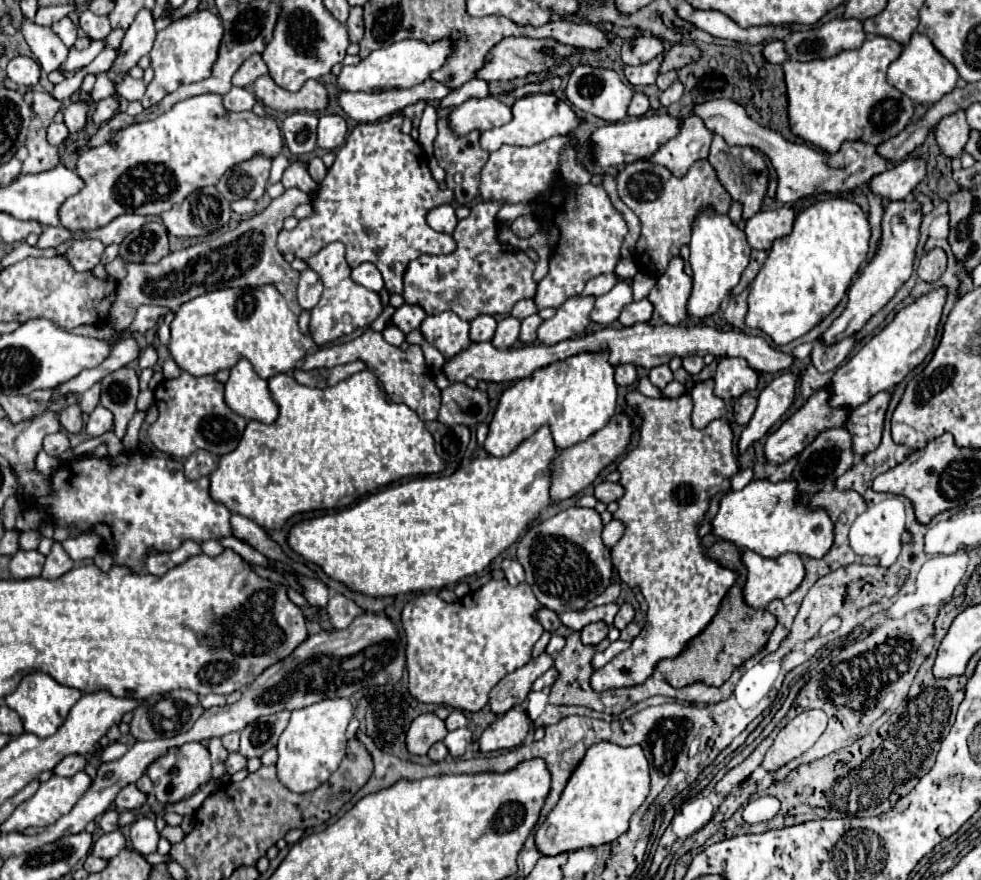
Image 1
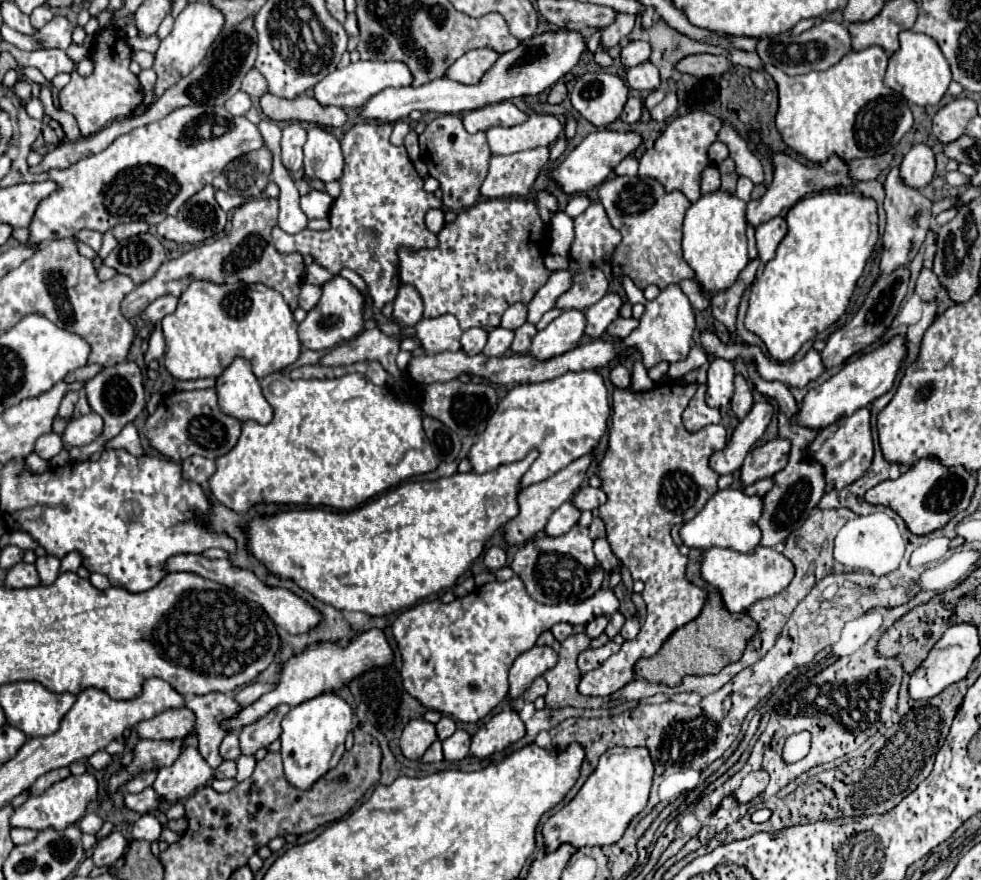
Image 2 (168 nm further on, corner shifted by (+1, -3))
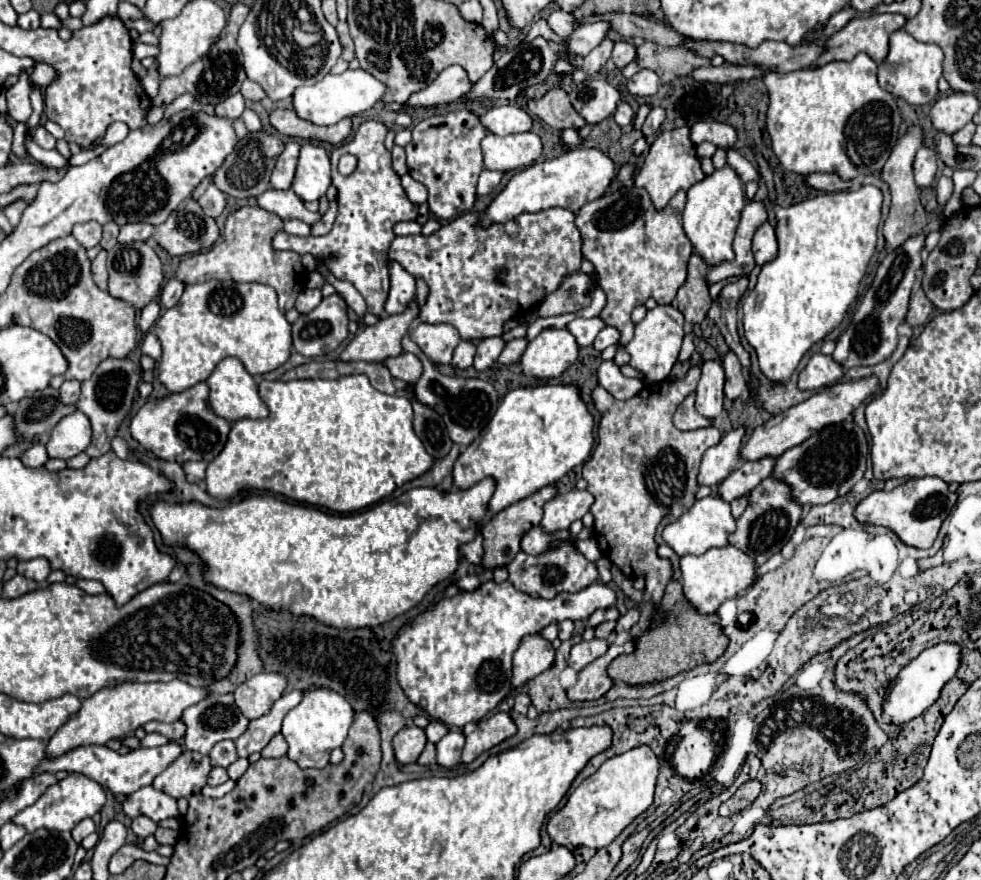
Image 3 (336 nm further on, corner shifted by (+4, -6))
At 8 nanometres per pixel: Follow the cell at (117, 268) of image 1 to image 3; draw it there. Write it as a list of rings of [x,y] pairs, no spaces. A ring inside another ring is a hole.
[[[101,250],[99,254],[97,254],[97,258],[91,262],[91,272],[93,272],[93,280],[95,280],[95,284],[101,288],[101,290],[107,290],[107,268],[105,268],[105,256],[107,256],[107,252],[105,250]]]

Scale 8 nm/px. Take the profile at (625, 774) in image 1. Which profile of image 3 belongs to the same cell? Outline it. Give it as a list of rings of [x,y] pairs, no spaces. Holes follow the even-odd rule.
[[[637,746],[619,756],[605,760],[599,770],[581,782],[569,796],[563,810],[555,812],[547,822],[553,844],[575,850],[577,846],[605,848],[627,828],[641,812],[653,804],[659,760],[649,746]]]

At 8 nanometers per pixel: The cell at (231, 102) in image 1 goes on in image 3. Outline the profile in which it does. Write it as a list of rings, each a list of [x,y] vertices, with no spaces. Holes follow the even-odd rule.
[[[239,92],[215,106],[215,114],[221,118],[229,118],[229,120],[237,120],[243,114],[243,110],[245,110],[245,102]]]

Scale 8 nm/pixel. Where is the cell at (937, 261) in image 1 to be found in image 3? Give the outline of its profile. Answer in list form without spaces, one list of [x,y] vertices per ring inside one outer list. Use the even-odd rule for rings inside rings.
[[[919,288],[919,290],[915,290],[915,292],[911,294],[909,312],[907,312],[907,322],[909,322],[911,326],[925,324],[927,318],[929,318],[929,314],[931,314],[931,310],[933,310],[931,300],[927,300],[923,288]]]

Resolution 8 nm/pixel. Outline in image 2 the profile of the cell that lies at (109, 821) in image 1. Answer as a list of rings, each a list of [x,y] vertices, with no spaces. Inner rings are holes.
[[[88,813],[88,815],[84,815],[84,817],[80,819],[78,827],[80,827],[82,833],[92,833],[92,835],[96,835],[96,833],[100,831],[102,823],[104,823],[104,821],[102,821],[96,813]]]

